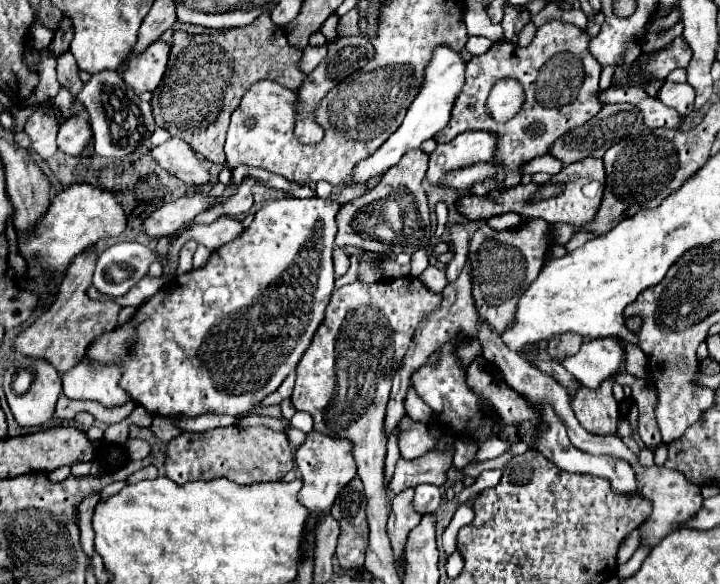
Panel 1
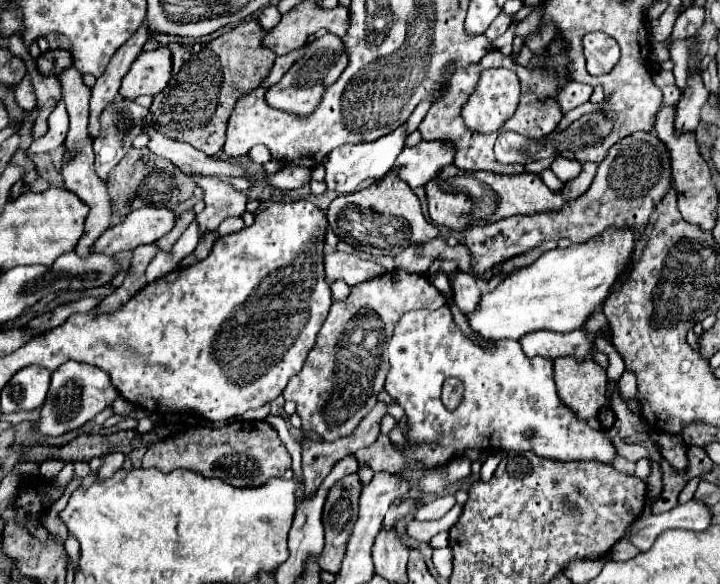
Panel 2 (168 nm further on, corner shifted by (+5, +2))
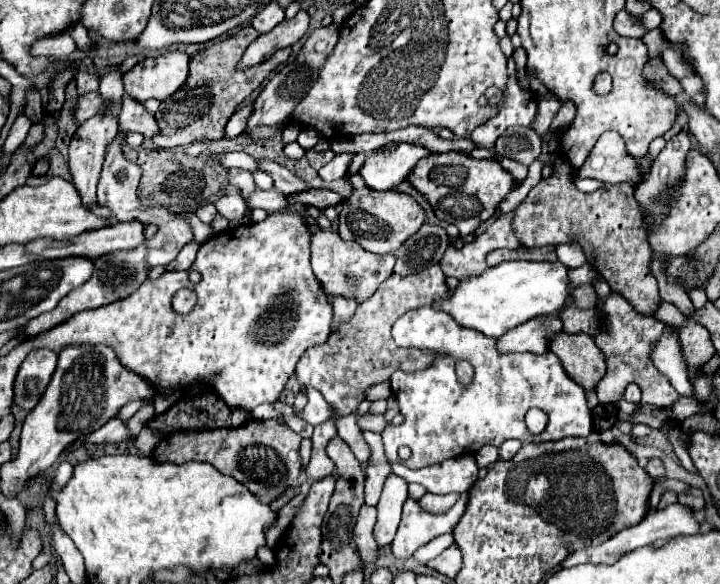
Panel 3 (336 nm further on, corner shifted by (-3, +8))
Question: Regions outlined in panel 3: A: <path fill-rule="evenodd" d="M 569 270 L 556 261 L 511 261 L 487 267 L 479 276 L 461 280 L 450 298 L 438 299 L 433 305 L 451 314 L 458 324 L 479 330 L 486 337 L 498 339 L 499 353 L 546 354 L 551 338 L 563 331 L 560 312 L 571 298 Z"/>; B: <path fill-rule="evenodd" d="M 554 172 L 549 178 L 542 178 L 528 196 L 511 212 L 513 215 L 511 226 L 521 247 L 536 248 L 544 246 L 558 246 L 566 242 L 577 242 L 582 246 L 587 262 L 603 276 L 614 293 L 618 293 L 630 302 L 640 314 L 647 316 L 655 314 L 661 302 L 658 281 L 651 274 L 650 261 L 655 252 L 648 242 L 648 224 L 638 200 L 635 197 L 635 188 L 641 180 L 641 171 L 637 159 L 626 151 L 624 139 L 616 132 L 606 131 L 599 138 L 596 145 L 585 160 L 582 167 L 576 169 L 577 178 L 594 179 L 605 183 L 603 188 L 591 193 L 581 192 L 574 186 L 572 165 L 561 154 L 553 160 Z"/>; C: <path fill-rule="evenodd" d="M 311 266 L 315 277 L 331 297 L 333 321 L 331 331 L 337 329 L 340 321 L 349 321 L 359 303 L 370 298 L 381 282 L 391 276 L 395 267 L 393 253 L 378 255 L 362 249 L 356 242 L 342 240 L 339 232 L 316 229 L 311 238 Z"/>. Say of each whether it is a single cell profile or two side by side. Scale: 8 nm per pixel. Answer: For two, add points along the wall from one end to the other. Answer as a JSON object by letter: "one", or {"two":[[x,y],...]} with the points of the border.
{"A":{"two":[[558,316],[541,315],[532,317],[507,330],[499,339]]},"B":{"two":[[639,181],[630,180],[619,183],[605,183]]},"C":{"two":[[331,297],[352,296],[359,302]]}}

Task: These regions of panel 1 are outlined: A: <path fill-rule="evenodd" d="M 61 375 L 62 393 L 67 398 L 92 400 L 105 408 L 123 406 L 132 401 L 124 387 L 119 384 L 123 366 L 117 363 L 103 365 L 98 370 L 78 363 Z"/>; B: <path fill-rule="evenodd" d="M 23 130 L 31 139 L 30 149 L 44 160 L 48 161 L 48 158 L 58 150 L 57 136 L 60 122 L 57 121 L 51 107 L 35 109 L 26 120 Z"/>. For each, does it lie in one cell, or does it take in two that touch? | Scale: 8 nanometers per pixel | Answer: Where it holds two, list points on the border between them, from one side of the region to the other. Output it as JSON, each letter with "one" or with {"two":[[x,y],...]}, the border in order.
{"A":"one","B":"one"}

